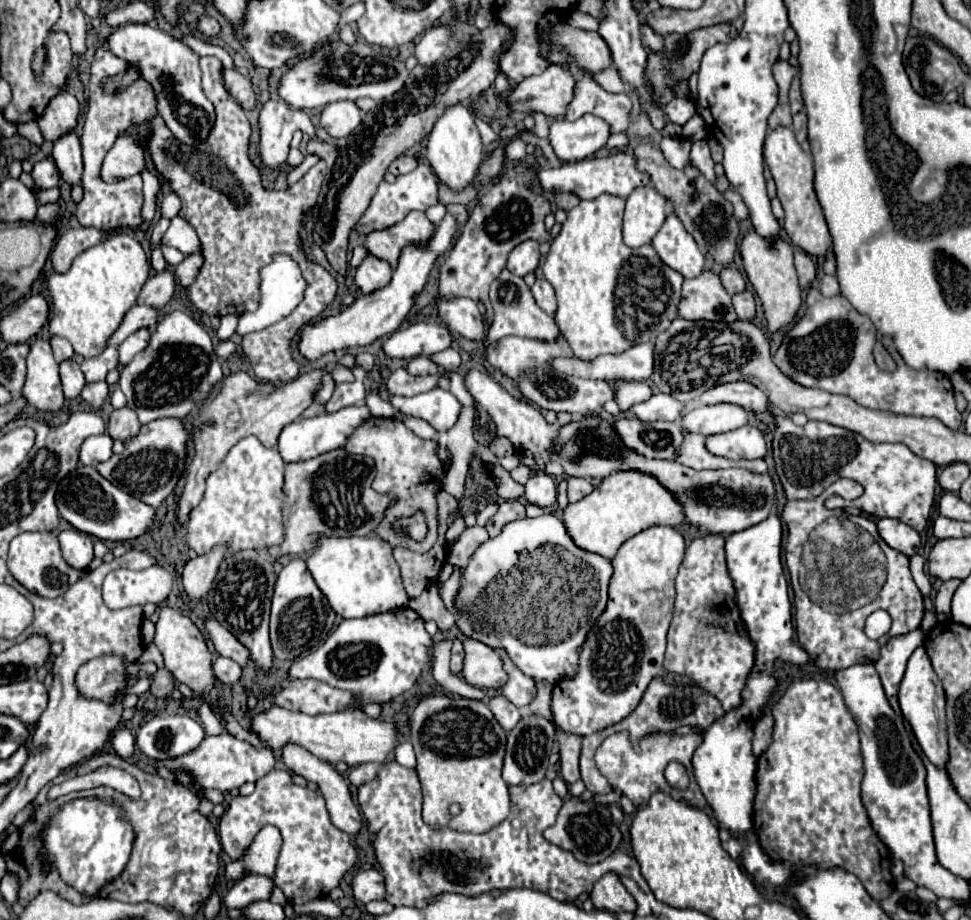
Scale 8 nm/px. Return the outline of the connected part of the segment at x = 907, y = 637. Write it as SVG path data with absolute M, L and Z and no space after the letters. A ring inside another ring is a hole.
M912 630L908 634L892 636L884 644L880 658L874 664L880 674L880 680L882 680L882 686L886 690L890 705L899 705L897 694L900 680L906 670L906 662L922 640L924 640L922 630Z

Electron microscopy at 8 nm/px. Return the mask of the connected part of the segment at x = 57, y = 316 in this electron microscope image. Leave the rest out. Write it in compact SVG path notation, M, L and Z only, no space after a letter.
M112 234L98 246L76 256L66 274L52 274L48 288L52 296L50 332L66 338L82 358L96 358L104 352L108 338L122 324L126 312L136 306L142 286L150 276L150 262L138 240L128 234Z

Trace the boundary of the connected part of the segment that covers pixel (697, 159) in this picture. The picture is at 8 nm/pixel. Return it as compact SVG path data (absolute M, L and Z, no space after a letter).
M696 140L692 142L692 152L690 152L690 164L700 168L704 172L704 176L708 176L710 182L714 182L716 174L714 174L714 160L710 156L710 148L706 140Z

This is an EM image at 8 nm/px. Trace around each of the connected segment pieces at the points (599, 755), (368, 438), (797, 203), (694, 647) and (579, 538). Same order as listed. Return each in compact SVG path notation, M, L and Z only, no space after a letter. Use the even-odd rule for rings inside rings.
M624 730L624 732L616 732L616 734L608 736L602 742L602 746L596 750L596 764L598 764L600 772L610 780L612 788L616 792L628 796L634 802L634 806L644 806L650 800L654 790L664 790L664 792L668 792L676 800L684 800L690 806L704 808L706 800L704 800L700 788L696 786L694 776L690 776L690 786L686 790L672 788L666 782L666 778L664 778L664 768L666 768L668 762L680 762L688 770L688 774L692 774L690 758L692 758L692 752L698 748L700 740L702 740L702 736L680 736L680 734L658 732L658 734L642 736L638 748L634 750L634 746L630 742L630 734Z
M370 418L364 422L356 432L350 436L348 444L344 446L348 454L364 454L376 462L376 480L372 488L378 494L384 494L392 500L386 508L382 522L374 528L374 536L386 540L392 548L402 546L412 552L426 554L438 536L438 492L442 490L442 480L446 478L450 466L438 456L438 442L426 440L416 436L410 428L406 428L396 418ZM418 510L428 514L428 536L424 542L408 542L406 536L398 536L390 530L390 524L402 516L411 516Z
M776 128L770 130L764 142L764 160L770 166L772 178L778 186L778 198L786 210L784 216L784 230L790 238L790 242L798 248L802 248L810 256L824 256L830 246L832 238L822 214L822 208L814 194L814 168L812 168L812 156L806 154L800 144L796 142L790 128Z
M708 534L692 540L686 550L676 576L676 604L668 630L664 668L684 674L702 688L708 688L708 692L722 702L724 710L728 710L742 704L740 692L754 666L756 648L738 612L736 588L728 574L724 542L726 538L722 534Z
M626 470L612 472L610 476L602 478L588 496L576 504L568 504L564 508L562 520L568 528L568 534L580 548L612 560L616 550L634 534L652 526L678 528L686 522L686 514L674 494L666 490L654 476L640 470Z

